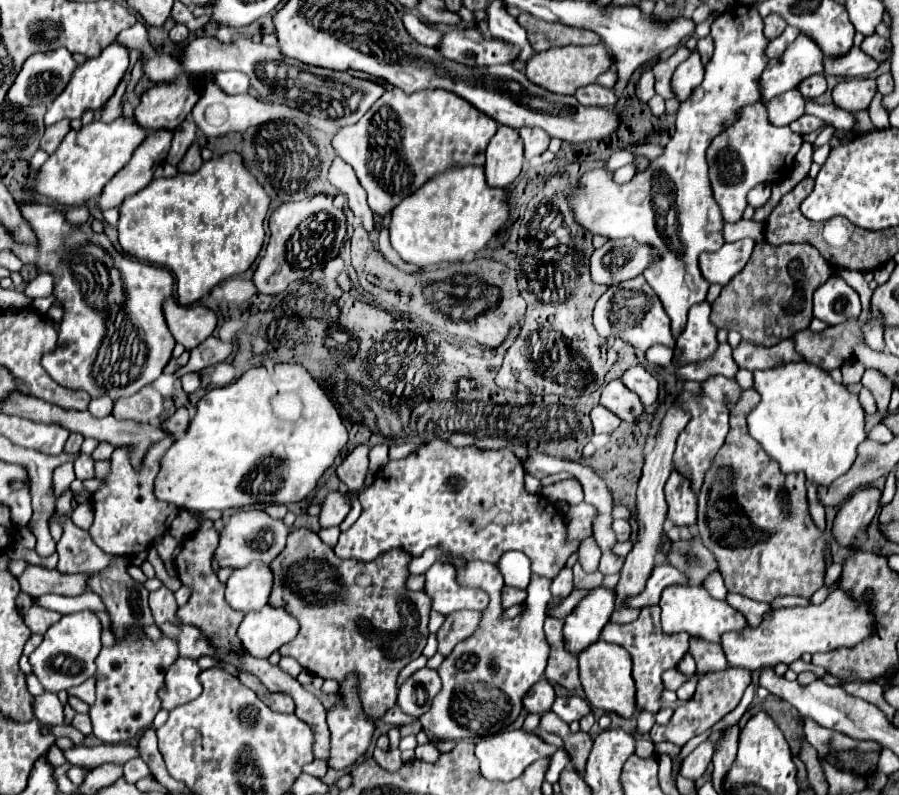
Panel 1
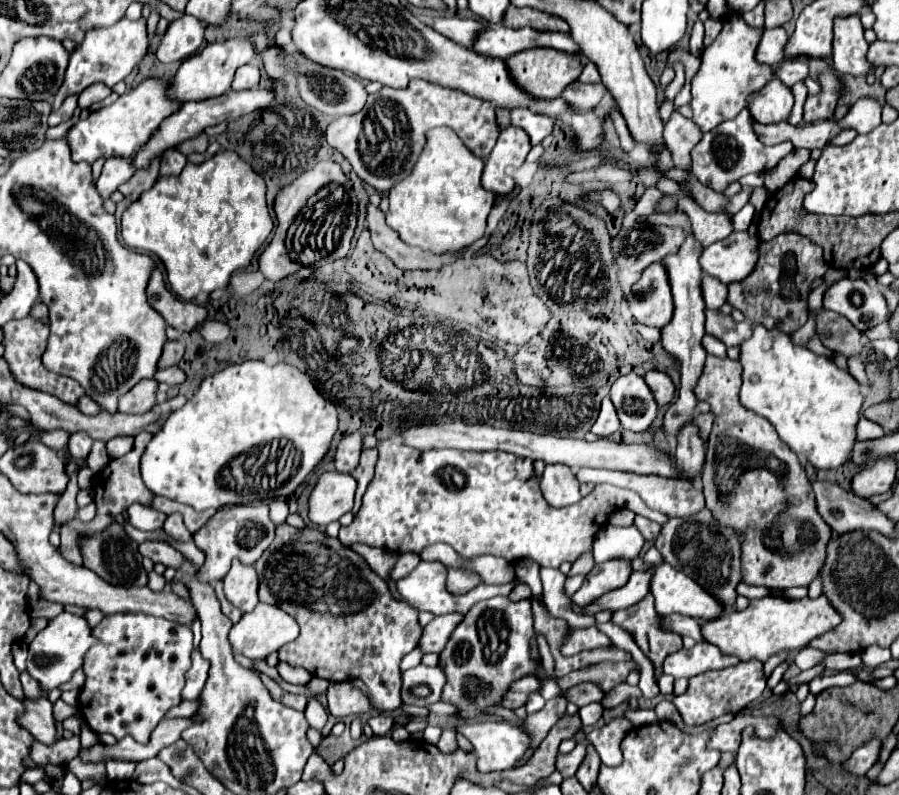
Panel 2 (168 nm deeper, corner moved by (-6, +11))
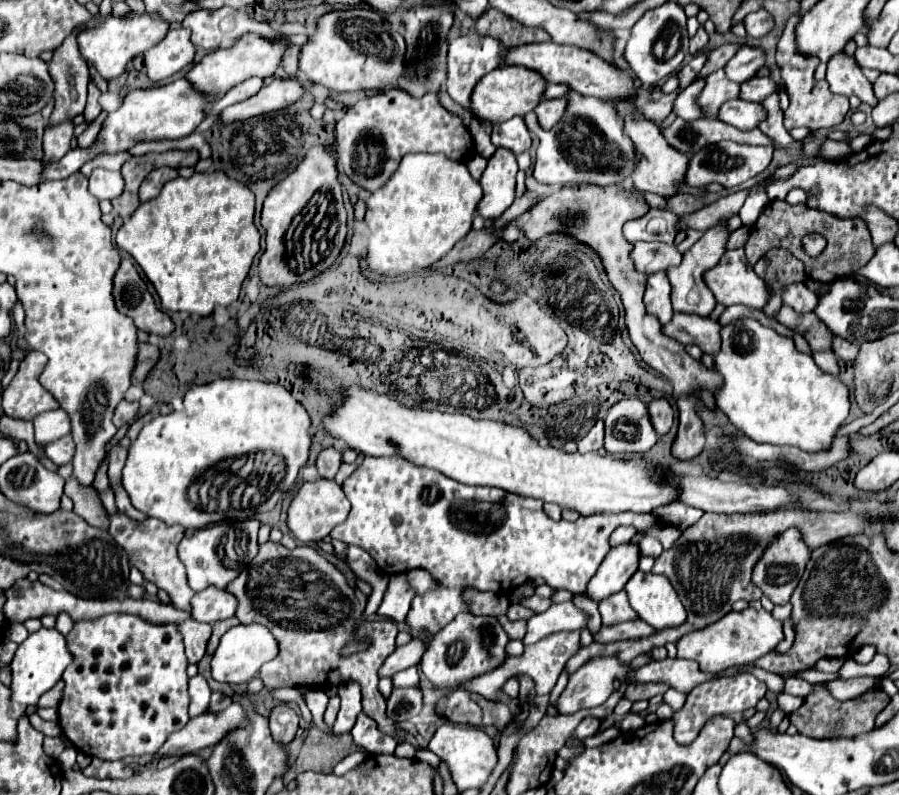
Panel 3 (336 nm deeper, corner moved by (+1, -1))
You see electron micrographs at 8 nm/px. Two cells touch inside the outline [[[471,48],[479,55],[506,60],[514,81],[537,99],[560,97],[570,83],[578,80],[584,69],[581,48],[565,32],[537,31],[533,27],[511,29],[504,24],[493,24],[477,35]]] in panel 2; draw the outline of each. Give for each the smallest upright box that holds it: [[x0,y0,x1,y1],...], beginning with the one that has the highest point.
[[472,24,581,60],[506,47,584,100]]

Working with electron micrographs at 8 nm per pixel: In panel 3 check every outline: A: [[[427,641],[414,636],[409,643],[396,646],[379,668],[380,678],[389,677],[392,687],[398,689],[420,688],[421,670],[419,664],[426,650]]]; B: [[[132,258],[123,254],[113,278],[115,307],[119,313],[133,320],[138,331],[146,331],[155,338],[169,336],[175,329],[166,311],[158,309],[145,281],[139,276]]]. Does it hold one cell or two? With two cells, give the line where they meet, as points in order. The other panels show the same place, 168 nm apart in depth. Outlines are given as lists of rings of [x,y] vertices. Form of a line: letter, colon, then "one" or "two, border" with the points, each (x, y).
A: two, border (418, 666), (407, 666), (390, 677)
B: one

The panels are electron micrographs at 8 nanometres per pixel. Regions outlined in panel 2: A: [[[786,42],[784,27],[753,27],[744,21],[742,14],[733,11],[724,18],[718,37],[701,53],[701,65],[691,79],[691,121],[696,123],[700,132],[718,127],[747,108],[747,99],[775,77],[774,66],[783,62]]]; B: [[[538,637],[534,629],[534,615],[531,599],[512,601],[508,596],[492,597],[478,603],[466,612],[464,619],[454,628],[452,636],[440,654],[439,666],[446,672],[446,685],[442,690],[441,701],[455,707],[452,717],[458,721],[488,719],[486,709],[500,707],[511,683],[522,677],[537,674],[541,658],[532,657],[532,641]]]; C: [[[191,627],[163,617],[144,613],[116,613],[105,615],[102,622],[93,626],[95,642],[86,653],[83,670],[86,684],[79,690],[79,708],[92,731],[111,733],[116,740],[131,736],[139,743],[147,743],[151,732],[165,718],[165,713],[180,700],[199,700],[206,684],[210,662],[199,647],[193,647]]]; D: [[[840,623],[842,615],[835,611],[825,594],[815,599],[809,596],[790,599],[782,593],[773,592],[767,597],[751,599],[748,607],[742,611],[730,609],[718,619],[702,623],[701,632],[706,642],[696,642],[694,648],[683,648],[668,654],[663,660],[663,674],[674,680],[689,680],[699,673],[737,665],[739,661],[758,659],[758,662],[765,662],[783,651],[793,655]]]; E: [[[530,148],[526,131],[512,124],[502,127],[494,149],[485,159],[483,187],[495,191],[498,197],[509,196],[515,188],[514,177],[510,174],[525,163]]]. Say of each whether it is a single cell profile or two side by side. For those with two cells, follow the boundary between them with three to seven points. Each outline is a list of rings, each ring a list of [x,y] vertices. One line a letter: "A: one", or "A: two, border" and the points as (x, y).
A: two, border (765, 29), (761, 34), (761, 39), (754, 52), (754, 56), (760, 62), (773, 66)
B: one
C: two, border (193, 647), (190, 653), (190, 665), (184, 672), (184, 685), (180, 693), (183, 699)
D: two, border (706, 642), (713, 643), (726, 654), (732, 654), (739, 660)
E: one

